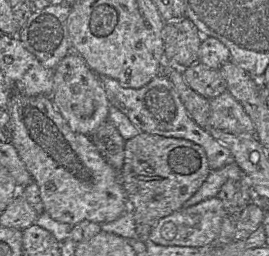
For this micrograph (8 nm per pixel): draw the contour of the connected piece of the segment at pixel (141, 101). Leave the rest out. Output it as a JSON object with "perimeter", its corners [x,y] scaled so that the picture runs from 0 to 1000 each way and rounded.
{"perimeter":[[[606,285],[587,289],[546,332],[513,348],[465,344],[435,313],[401,297],[372,297],[372,309],[409,406],[461,441],[487,480],[528,516],[691,543],[740,566],[762,590],[781,668],[866,629],[855,590],[736,492],[699,449],[643,324]]]}

